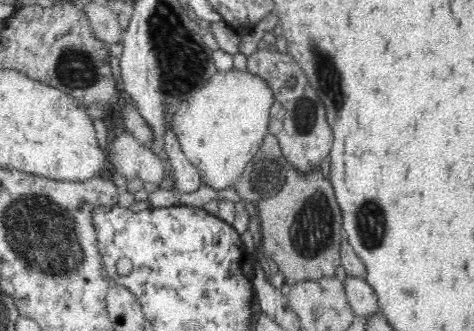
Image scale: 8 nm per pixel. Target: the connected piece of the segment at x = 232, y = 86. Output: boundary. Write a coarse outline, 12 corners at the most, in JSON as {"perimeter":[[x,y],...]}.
{"perimeter":[[233,66],[172,109],[202,183],[234,188],[274,95]]}

